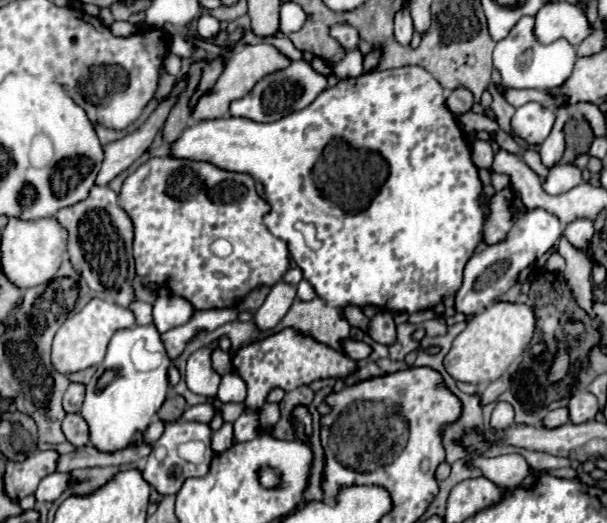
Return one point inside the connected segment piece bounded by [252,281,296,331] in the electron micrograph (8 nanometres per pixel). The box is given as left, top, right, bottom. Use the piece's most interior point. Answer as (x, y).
(280, 298)

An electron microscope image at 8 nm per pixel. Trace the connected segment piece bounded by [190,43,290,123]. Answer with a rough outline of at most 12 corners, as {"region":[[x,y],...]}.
{"region":[[270,43],[226,59],[216,85],[198,97],[192,121],[218,119],[272,71],[290,63]]}

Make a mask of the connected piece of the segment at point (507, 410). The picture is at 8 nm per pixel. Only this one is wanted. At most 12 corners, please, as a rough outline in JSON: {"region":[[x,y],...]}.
{"region":[[498,401],[490,425],[498,431],[514,423],[510,403]]}

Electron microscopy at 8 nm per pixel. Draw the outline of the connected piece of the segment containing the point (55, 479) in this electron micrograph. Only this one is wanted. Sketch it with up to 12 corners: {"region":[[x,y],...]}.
{"region":[[50,473],[34,491],[36,501],[56,501],[68,473]]}

